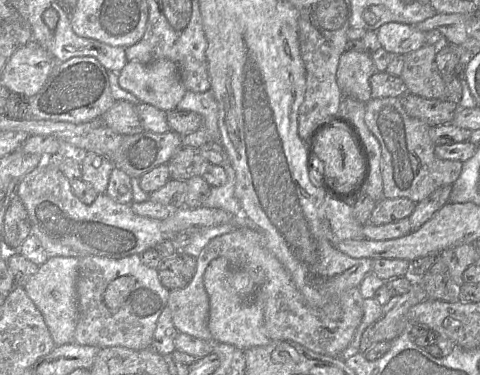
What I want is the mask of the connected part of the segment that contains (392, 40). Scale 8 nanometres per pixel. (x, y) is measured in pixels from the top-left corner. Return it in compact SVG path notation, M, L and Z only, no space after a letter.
M385 23L376 33L381 47L389 53L405 55L426 44L425 33L410 24Z

